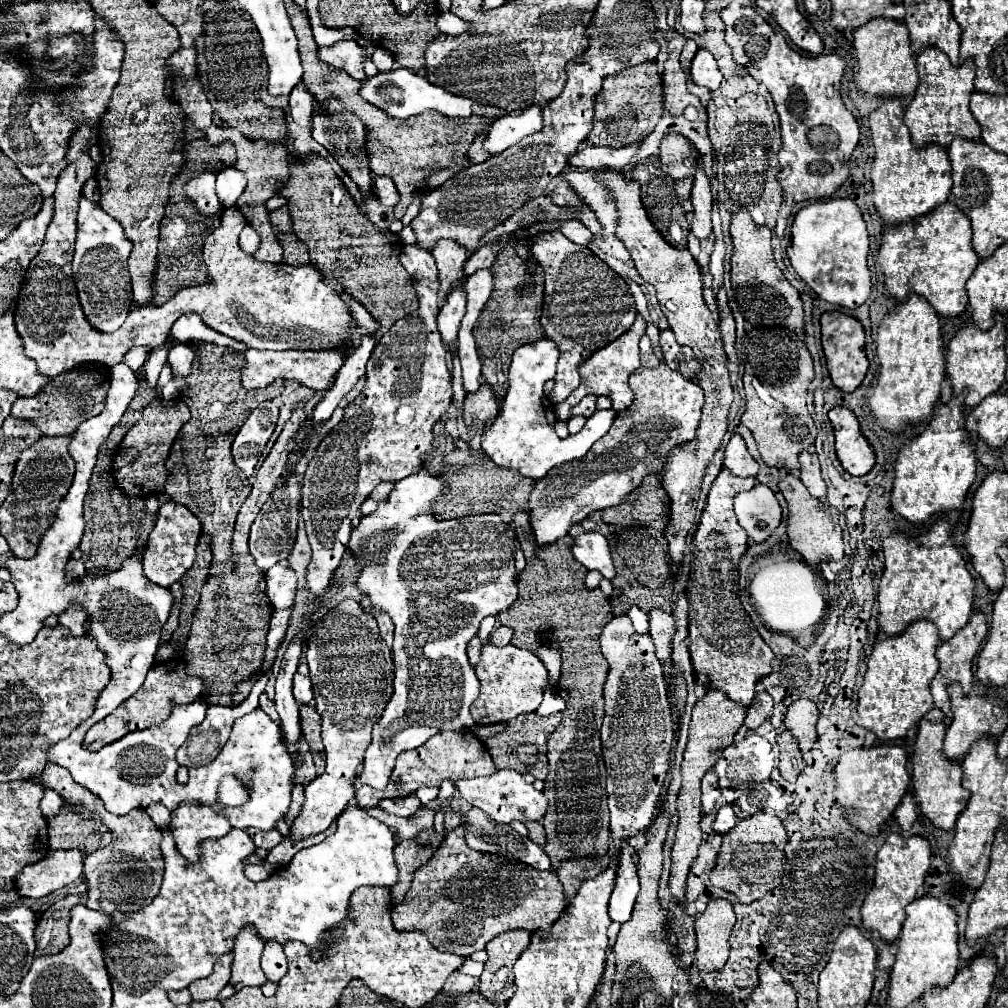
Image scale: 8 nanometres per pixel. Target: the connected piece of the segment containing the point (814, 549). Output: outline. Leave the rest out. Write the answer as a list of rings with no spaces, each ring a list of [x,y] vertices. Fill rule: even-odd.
[[[788,473],[780,479],[778,489],[782,491],[788,503],[788,541],[792,549],[802,553],[808,565],[820,565],[824,561],[842,561],[844,559],[844,543],[842,543],[842,529],[838,525],[838,509],[814,499],[798,475]]]

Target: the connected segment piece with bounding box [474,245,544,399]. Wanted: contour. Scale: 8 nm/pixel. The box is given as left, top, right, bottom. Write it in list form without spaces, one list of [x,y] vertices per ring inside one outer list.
[[[508,245],[506,249],[502,249],[500,257],[496,259],[494,267],[492,267],[492,275],[494,275],[494,289],[490,299],[486,301],[478,323],[474,327],[474,339],[476,339],[476,347],[478,347],[478,355],[482,359],[482,377],[484,383],[488,383],[494,389],[496,399],[504,399],[506,391],[508,391],[508,367],[510,367],[510,359],[516,347],[536,341],[540,339],[540,335],[544,335],[544,329],[540,327],[540,311],[542,311],[542,295],[544,295],[544,273],[538,267],[538,263],[532,259],[532,267],[536,269],[534,273],[534,285],[532,289],[526,291],[526,295],[518,295],[516,293],[516,283],[524,283],[524,277],[528,273],[526,263],[516,255],[516,251],[512,249],[512,245]]]

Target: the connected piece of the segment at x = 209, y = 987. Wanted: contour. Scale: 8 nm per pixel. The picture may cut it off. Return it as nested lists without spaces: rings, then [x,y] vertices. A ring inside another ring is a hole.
[[[226,953],[218,959],[218,963],[214,965],[214,971],[208,977],[196,983],[190,983],[188,991],[192,993],[192,1001],[216,999],[216,995],[226,987],[230,979],[230,967],[232,967],[232,953]]]

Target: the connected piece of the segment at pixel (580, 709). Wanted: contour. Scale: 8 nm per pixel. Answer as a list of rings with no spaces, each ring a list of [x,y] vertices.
[[[518,511],[512,519],[516,537],[526,557],[526,569],[518,575],[520,589],[518,599],[508,611],[502,611],[500,623],[514,629],[512,645],[528,649],[536,655],[540,625],[554,625],[552,647],[560,651],[562,671],[554,691],[566,701],[562,721],[548,739],[548,779],[544,795],[548,799],[548,815],[542,825],[546,829],[546,853],[552,861],[552,869],[558,869],[564,859],[572,857],[604,857],[610,851],[610,825],[608,825],[608,793],[604,787],[606,767],[600,745],[600,725],[604,719],[602,687],[608,673],[608,661],[604,659],[598,643],[602,627],[614,617],[610,603],[600,589],[588,589],[584,579],[588,569],[580,567],[572,557],[574,537],[568,535],[548,547],[534,543],[532,527],[526,511]]]

